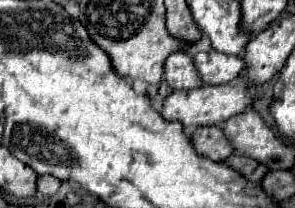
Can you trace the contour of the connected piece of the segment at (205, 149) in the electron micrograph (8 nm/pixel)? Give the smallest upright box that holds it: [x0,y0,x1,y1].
[192,126,232,162]

